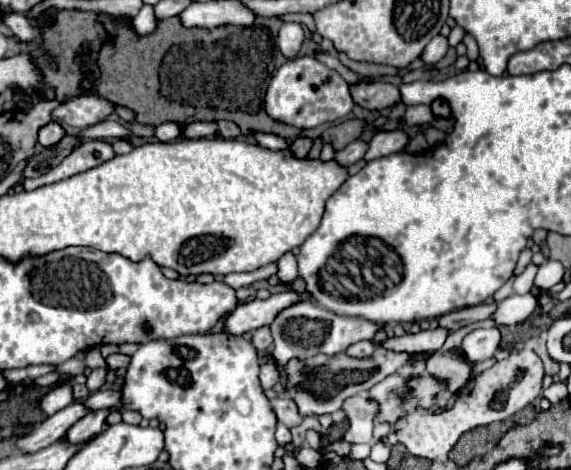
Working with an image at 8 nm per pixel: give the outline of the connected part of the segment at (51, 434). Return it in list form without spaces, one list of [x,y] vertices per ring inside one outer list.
[[[72,402],[70,406],[62,408],[54,416],[46,418],[32,434],[18,438],[18,448],[22,452],[36,452],[36,450],[50,446],[52,442],[64,438],[64,434],[70,430],[70,426],[74,426],[78,420],[82,420],[82,416],[86,416],[88,412],[90,412],[90,408],[86,408],[84,402]]]

